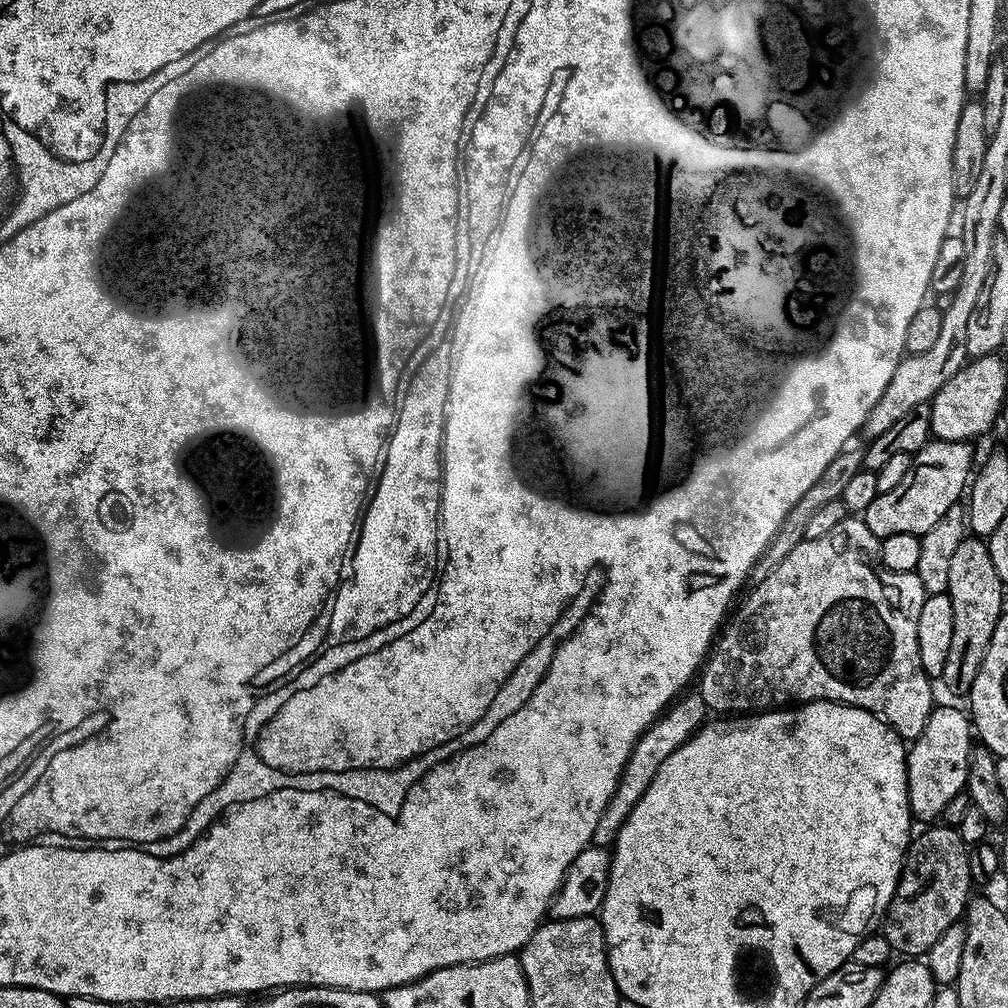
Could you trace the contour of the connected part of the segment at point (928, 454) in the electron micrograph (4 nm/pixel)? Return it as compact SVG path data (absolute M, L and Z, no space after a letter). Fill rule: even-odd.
M935 438L915 453L910 470L902 477L902 482L894 490L886 490L866 506L862 514L864 525L878 538L890 534L914 534L923 536L942 514L957 507L956 499L965 495L974 472L972 464L973 445L968 442L946 442Z

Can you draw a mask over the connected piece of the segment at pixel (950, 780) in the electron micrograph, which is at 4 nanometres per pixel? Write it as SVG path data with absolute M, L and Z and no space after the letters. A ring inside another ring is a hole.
M940 706L933 707L932 712L928 715L928 721L926 722L926 726L922 730L922 734L916 740L911 741L910 747L907 749L908 754L908 805L912 808L913 817L917 821L920 820L928 820L924 822L932 822L935 818L943 817L944 807L946 806L946 802L950 802L956 796L961 795L965 791L964 783L966 782L966 774L968 773L968 760L972 756L972 749L974 747L974 725L970 719L969 713L967 711L964 712L960 708L940 708Z

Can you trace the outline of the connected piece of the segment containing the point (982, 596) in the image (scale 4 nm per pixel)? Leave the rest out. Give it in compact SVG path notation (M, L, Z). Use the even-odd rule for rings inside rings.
M965 535L964 540L958 542L958 550L954 550L954 555L950 558L950 582L947 593L950 606L954 606L954 635L942 677L942 683L956 696L962 695L963 692L964 695L971 693L974 678L986 658L994 626L998 626L1005 611L1004 592L1006 586L998 578L994 562L990 562L987 543L979 536Z

